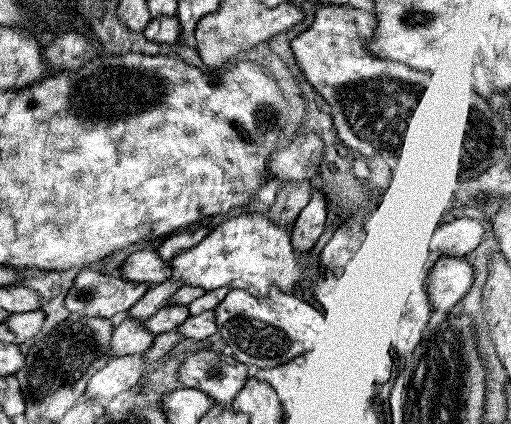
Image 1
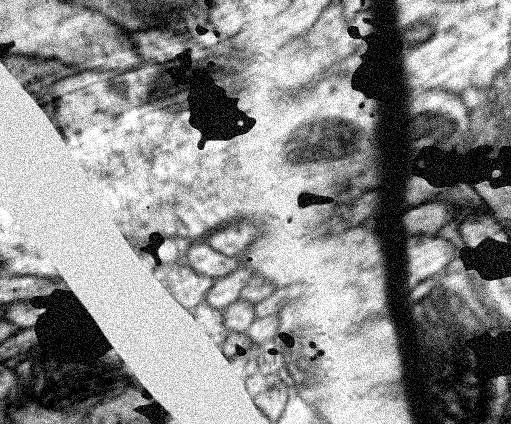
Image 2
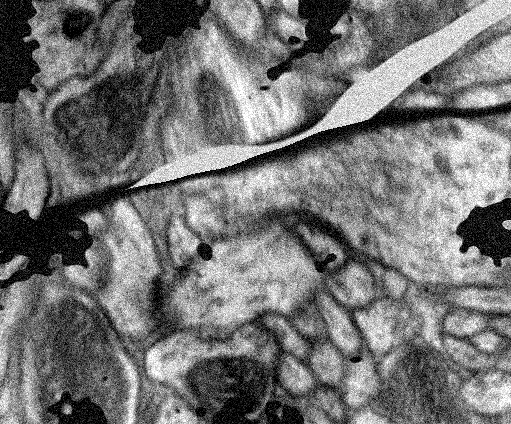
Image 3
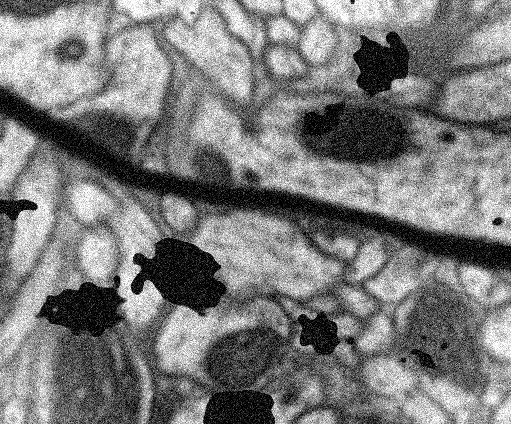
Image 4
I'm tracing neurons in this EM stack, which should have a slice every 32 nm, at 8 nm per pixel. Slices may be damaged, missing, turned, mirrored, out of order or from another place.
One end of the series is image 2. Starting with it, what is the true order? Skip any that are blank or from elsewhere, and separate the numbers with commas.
2, 3, 4, 1

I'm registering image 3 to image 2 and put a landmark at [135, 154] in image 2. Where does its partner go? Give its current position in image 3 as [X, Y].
[416, 193]

